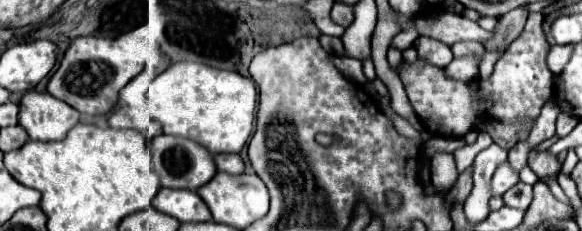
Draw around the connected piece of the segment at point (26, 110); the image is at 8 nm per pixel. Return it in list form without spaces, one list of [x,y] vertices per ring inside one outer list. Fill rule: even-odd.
[[[28,91],[20,103],[20,125],[36,141],[60,141],[78,125],[80,113],[50,93]]]

